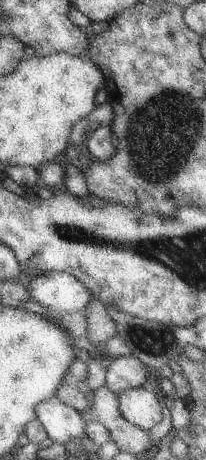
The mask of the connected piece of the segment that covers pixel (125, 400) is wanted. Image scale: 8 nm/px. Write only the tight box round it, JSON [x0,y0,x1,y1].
[117,384,162,433]

